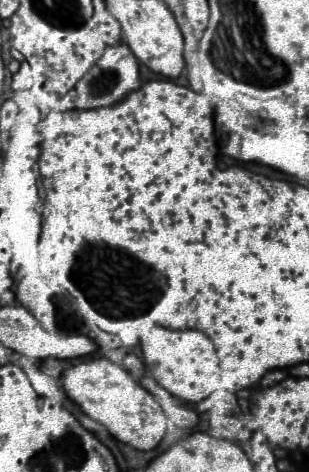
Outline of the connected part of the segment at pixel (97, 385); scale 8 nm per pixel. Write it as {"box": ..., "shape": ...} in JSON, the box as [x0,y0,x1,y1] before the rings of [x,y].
{"box":[62,359,166,451],"shape":[[[92,359],[88,363],[72,365],[62,375],[62,387],[90,419],[102,423],[118,441],[138,451],[156,449],[166,435],[166,415],[162,407],[122,365],[108,359]]]}

